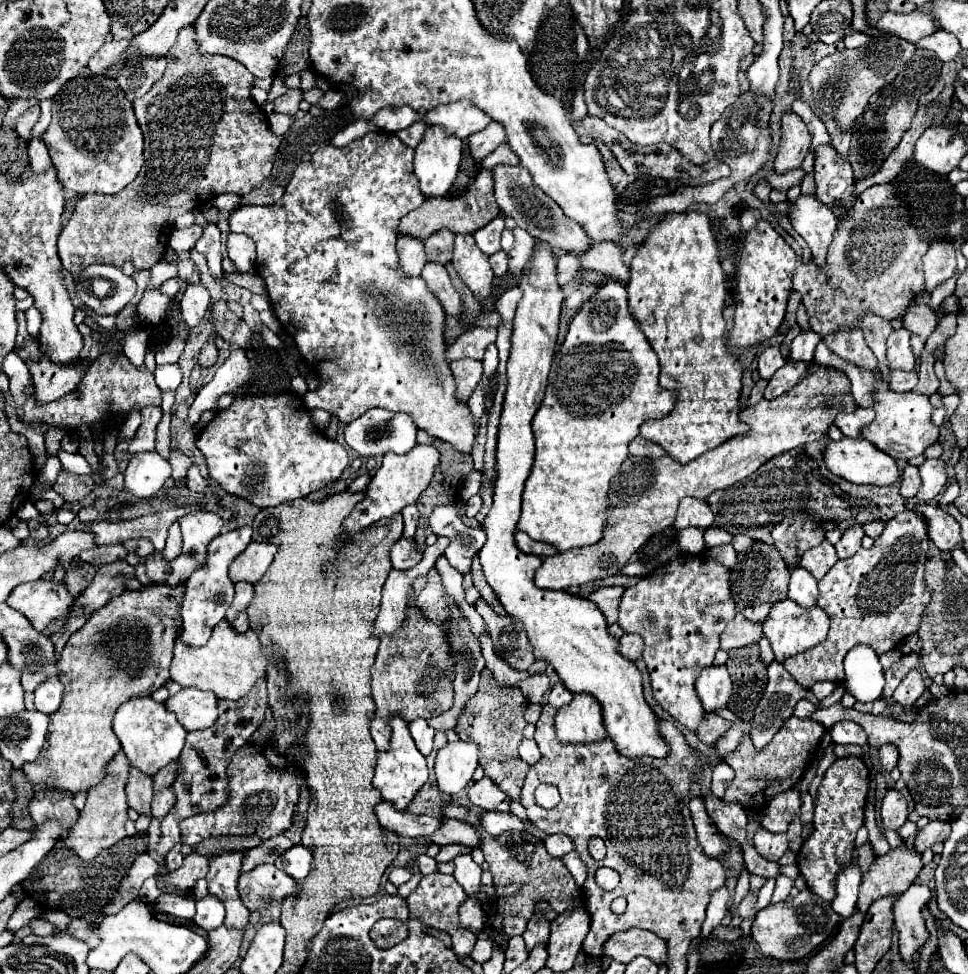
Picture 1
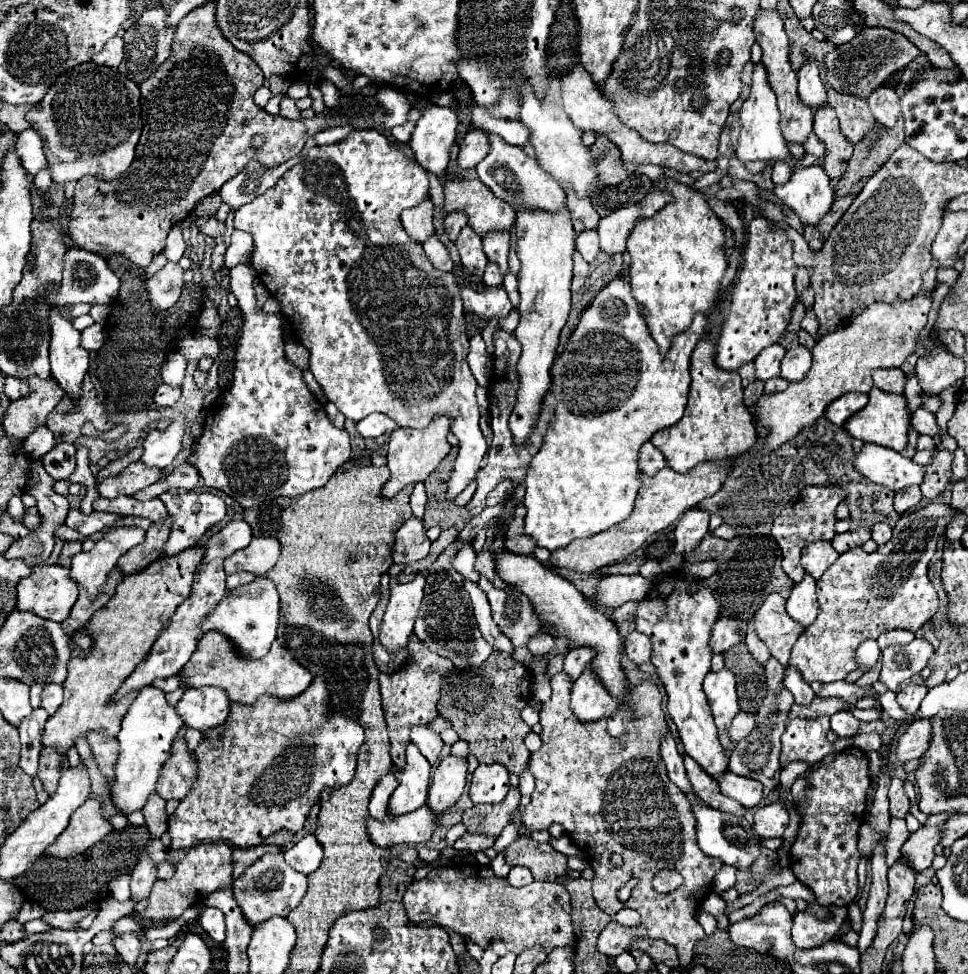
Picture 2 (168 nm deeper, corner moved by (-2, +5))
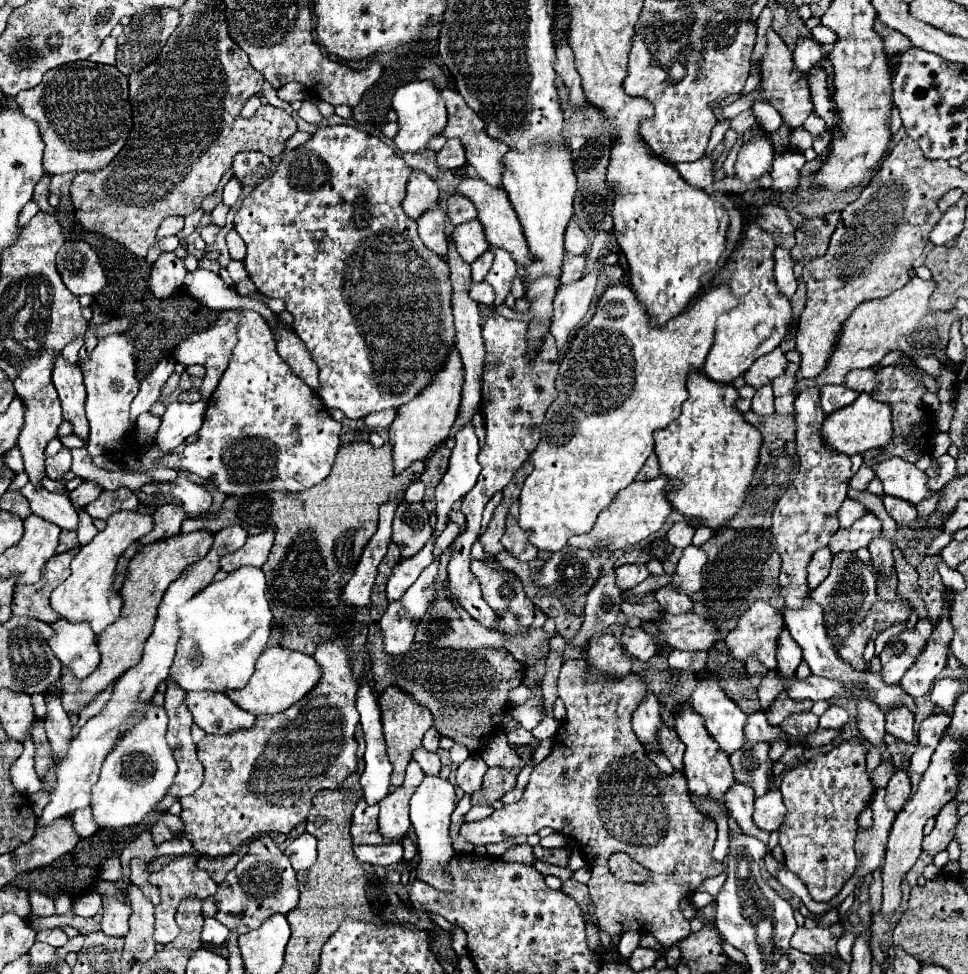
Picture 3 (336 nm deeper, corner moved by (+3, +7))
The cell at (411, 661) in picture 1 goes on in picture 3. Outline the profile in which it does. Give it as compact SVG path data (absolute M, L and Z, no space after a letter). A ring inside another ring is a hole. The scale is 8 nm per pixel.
M386 688L378 700L380 710L382 710L382 724L384 724L384 738L386 738L386 748L388 748L388 758L390 764L394 766L392 770L392 780L390 780L390 792L402 786L404 782L404 770L408 762L412 760L412 752L422 746L422 738L432 726L432 714L428 708L416 704L412 696L404 696L404 692L396 692L396 688Z

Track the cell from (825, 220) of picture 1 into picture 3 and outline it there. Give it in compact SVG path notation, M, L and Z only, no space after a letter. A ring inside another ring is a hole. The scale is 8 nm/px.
M786 150L782 154L774 154L774 168L772 168L772 190L776 192L786 192L792 194L796 192L798 178L800 178L800 168L804 166L804 154Z

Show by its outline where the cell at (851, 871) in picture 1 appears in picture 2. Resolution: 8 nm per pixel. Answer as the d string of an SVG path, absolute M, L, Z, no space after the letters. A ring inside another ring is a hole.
M849 902L849 904L847 904L847 910L849 910L849 918L851 918L851 922L853 922L853 930L859 932L859 928L861 928L861 918L863 918L863 912L861 912L859 904L857 904L857 902Z

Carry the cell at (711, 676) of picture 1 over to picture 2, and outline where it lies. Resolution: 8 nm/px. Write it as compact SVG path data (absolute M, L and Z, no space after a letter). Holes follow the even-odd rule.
M727 668L719 672L709 672L703 682L703 692L707 694L711 712L715 716L715 724L719 728L719 740L723 748L729 748L733 742L725 736L725 730L733 714L739 712L737 692L735 692L735 674Z

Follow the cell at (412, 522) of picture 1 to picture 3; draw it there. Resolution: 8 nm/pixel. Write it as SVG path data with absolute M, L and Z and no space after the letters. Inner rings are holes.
M422 480L412 482L412 484L408 486L408 490L406 490L406 500L408 500L408 502L420 502L422 496L424 496L424 482L422 482Z

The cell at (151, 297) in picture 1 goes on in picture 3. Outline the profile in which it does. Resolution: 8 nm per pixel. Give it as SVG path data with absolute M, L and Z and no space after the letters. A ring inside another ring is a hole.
M166 252L160 254L160 258L152 266L150 274L150 288L156 298L168 298L174 290L178 290L184 282L184 276L188 274L184 262L174 254Z

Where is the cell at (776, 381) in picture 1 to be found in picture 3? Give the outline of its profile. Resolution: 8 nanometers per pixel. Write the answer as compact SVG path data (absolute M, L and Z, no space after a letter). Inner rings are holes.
M772 384L756 390L756 396L752 400L752 412L760 416L774 414L774 396L772 396Z

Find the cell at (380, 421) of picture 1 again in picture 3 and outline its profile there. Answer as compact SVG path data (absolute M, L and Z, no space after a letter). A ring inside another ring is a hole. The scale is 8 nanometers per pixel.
M382 410L382 412L372 412L364 418L364 422L370 428L388 428L396 418L396 410Z

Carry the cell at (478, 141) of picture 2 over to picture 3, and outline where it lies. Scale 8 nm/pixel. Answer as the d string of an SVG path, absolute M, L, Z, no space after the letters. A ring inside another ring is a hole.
M456 138L448 140L444 144L444 148L436 154L436 164L438 164L440 172L462 168L466 164L466 156L464 156L464 148L462 148L460 140L456 140Z

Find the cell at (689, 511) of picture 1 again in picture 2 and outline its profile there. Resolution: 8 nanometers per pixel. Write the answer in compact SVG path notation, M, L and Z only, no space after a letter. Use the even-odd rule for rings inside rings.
M689 508L675 524L675 552L677 554L687 554L691 552L701 538L707 534L709 526L709 516L711 512L703 508Z

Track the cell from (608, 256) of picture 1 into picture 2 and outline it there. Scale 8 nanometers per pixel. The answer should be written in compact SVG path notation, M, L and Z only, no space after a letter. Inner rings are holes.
M585 230L581 234L577 234L575 238L575 248L577 252L587 260L587 262L593 262L597 252L599 252L599 238L597 238L597 232L595 230Z

